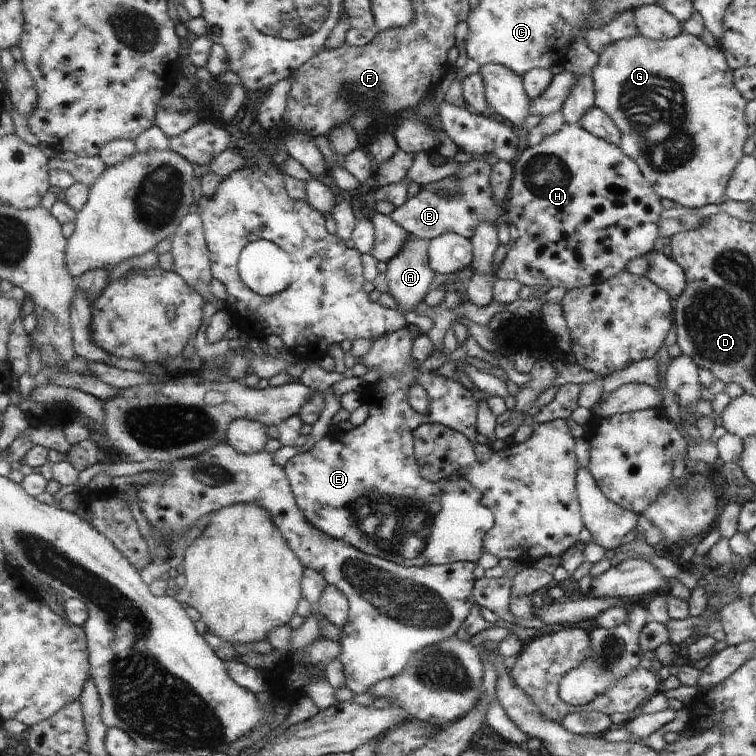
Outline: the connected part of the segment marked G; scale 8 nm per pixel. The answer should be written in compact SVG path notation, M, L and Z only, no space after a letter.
M681 32L673 38L660 38L659 40L653 40L639 34L636 37L614 42L599 55L598 63L594 66L591 73L596 88L596 106L604 110L616 122L623 135L620 144L621 150L624 150L625 154L636 160L641 172L652 184L653 190L659 198L668 198L673 200L677 205L687 207L688 209L695 209L705 206L705 204L718 204L719 198L723 196L726 182L729 182L733 167L743 156L741 147L747 138L747 125L750 122L744 114L747 102L733 88L733 83L731 82L732 71L727 66L718 46L706 46L701 42L699 37L686 32Z

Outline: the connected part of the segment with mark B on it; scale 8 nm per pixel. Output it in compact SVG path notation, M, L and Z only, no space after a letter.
M469 161L462 164L459 172L455 174L461 194L448 193L443 190L444 195L452 195L449 200L441 198L432 191L423 189L417 196L407 200L403 206L391 210L390 217L400 224L411 235L431 240L445 233L457 233L465 238L472 239L476 233L477 225L481 221L495 223L499 216L505 215L505 206L499 208L493 200L493 186L491 186L491 172L493 172L493 161Z

